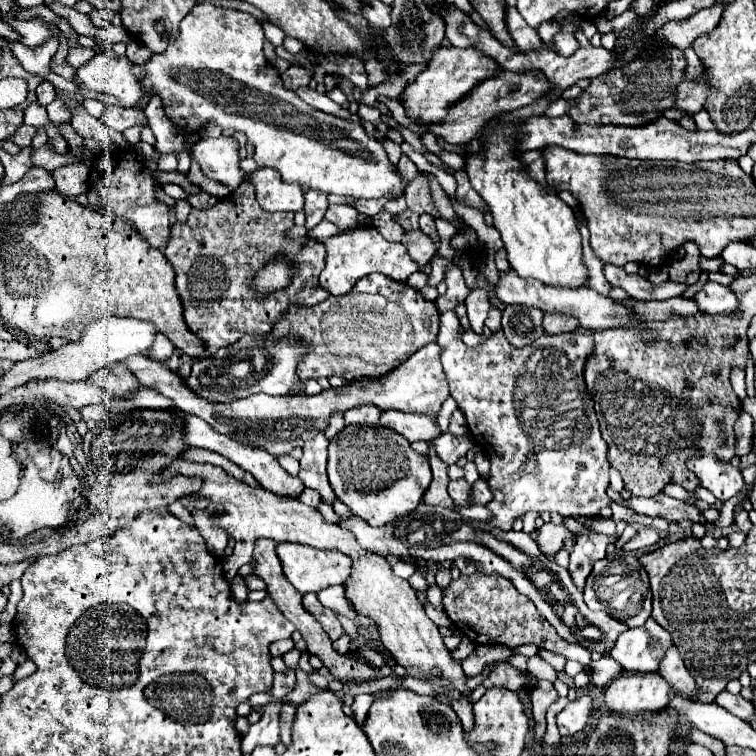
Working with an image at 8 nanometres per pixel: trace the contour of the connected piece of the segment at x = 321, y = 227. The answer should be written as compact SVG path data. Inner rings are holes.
M322 220L318 226L314 226L312 230L308 230L308 236L310 236L310 238L314 238L314 240L324 242L326 238L330 238L330 236L334 236L334 234L338 234L338 232L340 232L340 230L338 230L332 222Z

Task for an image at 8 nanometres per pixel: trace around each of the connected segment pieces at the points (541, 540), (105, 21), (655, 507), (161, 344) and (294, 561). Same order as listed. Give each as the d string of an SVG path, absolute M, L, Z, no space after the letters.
M552 522L536 528L534 532L536 532L536 536L538 536L536 544L538 544L538 548L540 548L544 554L552 554L552 552L560 550L562 544L564 544L564 540L570 536L570 532L566 530L566 526L562 526L562 524L556 526L556 524L552 524Z
M94 10L90 14L90 20L96 28L106 28L110 26L110 18L112 18L112 12L110 10Z
M658 494L652 498L631 497L624 499L625 507L638 512L638 514L646 514L646 516L662 516L666 520L692 520L692 522L706 522L706 518L702 516L702 512L688 504L688 502L680 502L674 498L668 498L664 494Z
M156 334L154 336L154 342L152 342L152 348L146 350L146 356L154 362L166 362L170 356L174 354L174 346L172 342L168 342L168 338L164 334Z
M278 542L276 554L282 562L286 578L292 582L292 586L302 592L318 592L332 584L344 584L348 580L348 574L352 572L352 560L346 554L340 554L338 550L316 550L312 546L300 546L298 542Z

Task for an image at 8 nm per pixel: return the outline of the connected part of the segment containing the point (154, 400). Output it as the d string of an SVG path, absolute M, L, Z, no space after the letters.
M140 388L138 392L130 394L130 398L138 408L172 408L172 400L168 400L152 388Z

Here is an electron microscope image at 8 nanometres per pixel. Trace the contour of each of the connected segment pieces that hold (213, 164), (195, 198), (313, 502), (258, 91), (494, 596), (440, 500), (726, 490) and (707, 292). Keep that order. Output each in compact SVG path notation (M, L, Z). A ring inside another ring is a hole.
M228 136L206 138L194 144L190 158L202 168L204 176L226 186L230 192L236 190L246 174L238 168L238 142Z
M200 190L200 192L196 192L196 194L188 194L186 200L188 200L194 208L210 208L210 206L214 206L220 198L218 198L218 196L212 196L212 194L204 192L204 190Z
M309 488L303 491L298 500L312 508L317 508L321 504L321 498L318 492Z
M200 2L182 22L190 22L190 26L180 26L180 36L176 42L172 42L166 52L152 54L150 60L142 64L142 88L150 98L158 96L162 100L162 108L174 126L182 130L186 128L184 132L198 132L204 124L216 124L222 130L230 128L244 132L248 142L254 146L254 160L260 166L276 168L282 174L282 182L298 184L304 190L320 190L354 198L398 198L404 194L406 184L402 184L396 166L390 164L382 144L368 138L358 122L314 110L304 100L300 100L296 92L290 92L282 86L280 74L262 52L264 32L260 20L248 12Z
M470 574L452 580L444 590L444 608L452 624L474 644L502 644L502 646L520 646L520 644L536 644L550 652L562 654L567 659L580 662L588 667L592 662L591 652L583 646L564 642L556 630L538 614L534 602L528 596L522 596L514 584L498 574Z
M428 442L428 448L430 448L430 466L432 466L432 474L434 474L434 480L432 480L432 484L430 484L430 488L428 488L428 492L424 494L424 502L426 504L432 504L432 506L444 506L444 508L452 508L454 506L454 502L452 502L452 498L448 496L448 490L446 490L446 486L448 486L448 482L450 482L450 478L448 478L448 464L444 464L440 458L438 458L438 454L436 454L436 450L434 450L434 442Z
M698 456L688 460L688 468L700 478L700 484L708 488L720 502L726 502L744 490L744 478L738 468L716 456Z
M706 282L700 292L694 294L694 300L698 302L702 312L708 314L724 314L724 316L736 316L740 318L740 300L728 286Z

